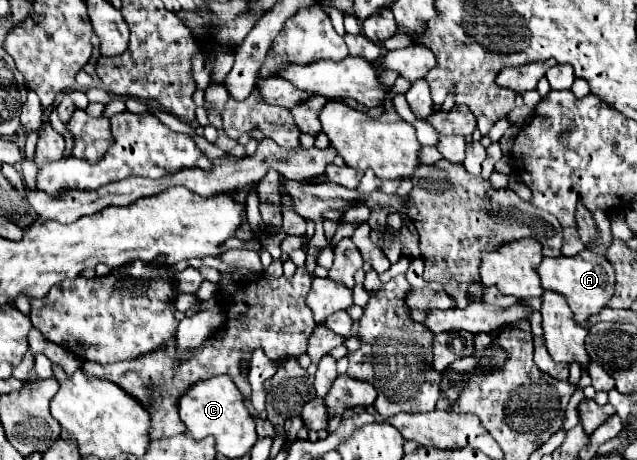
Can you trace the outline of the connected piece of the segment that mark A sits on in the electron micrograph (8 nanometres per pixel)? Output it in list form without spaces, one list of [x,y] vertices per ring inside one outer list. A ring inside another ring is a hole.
[[[589,248],[581,250],[577,256],[571,258],[543,258],[543,262],[537,268],[537,274],[541,276],[541,286],[545,290],[561,292],[561,296],[565,296],[569,308],[573,310],[573,318],[579,324],[585,324],[589,316],[599,314],[613,296],[613,282],[611,282],[615,280],[613,266],[603,256],[595,254]]]

